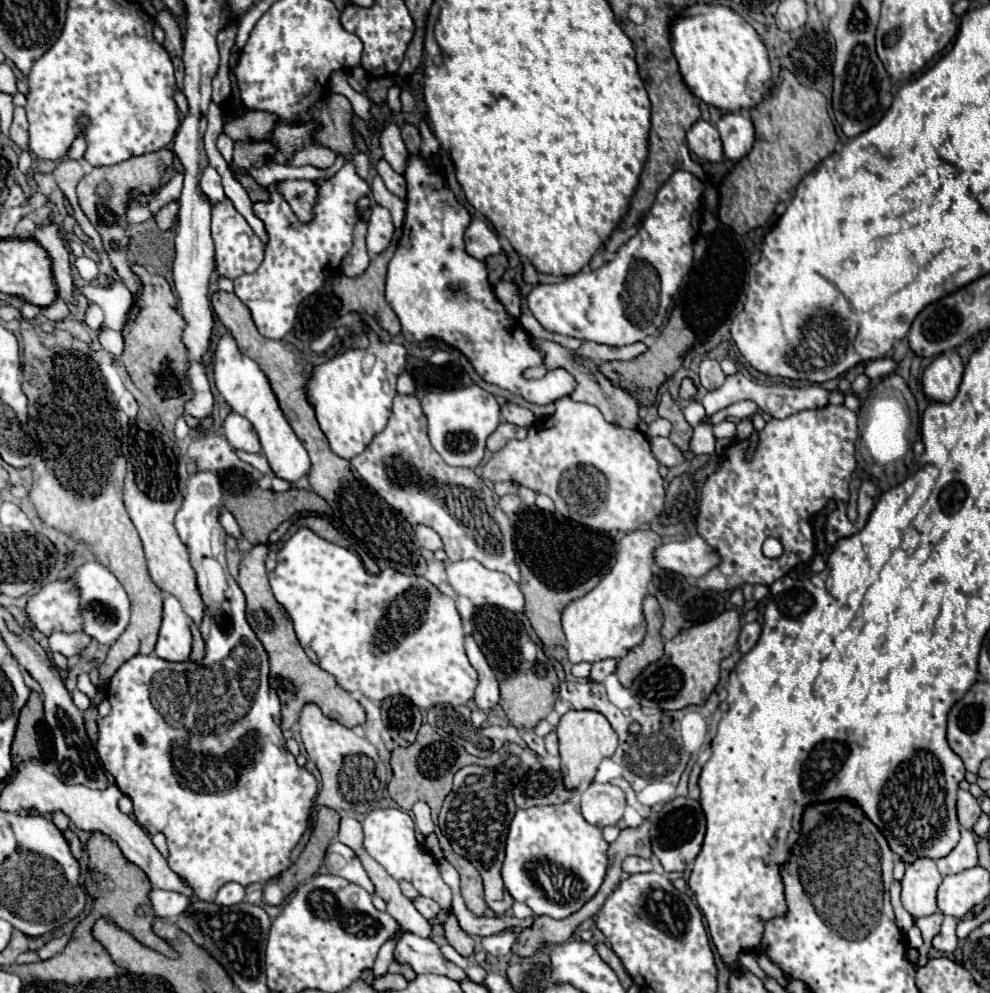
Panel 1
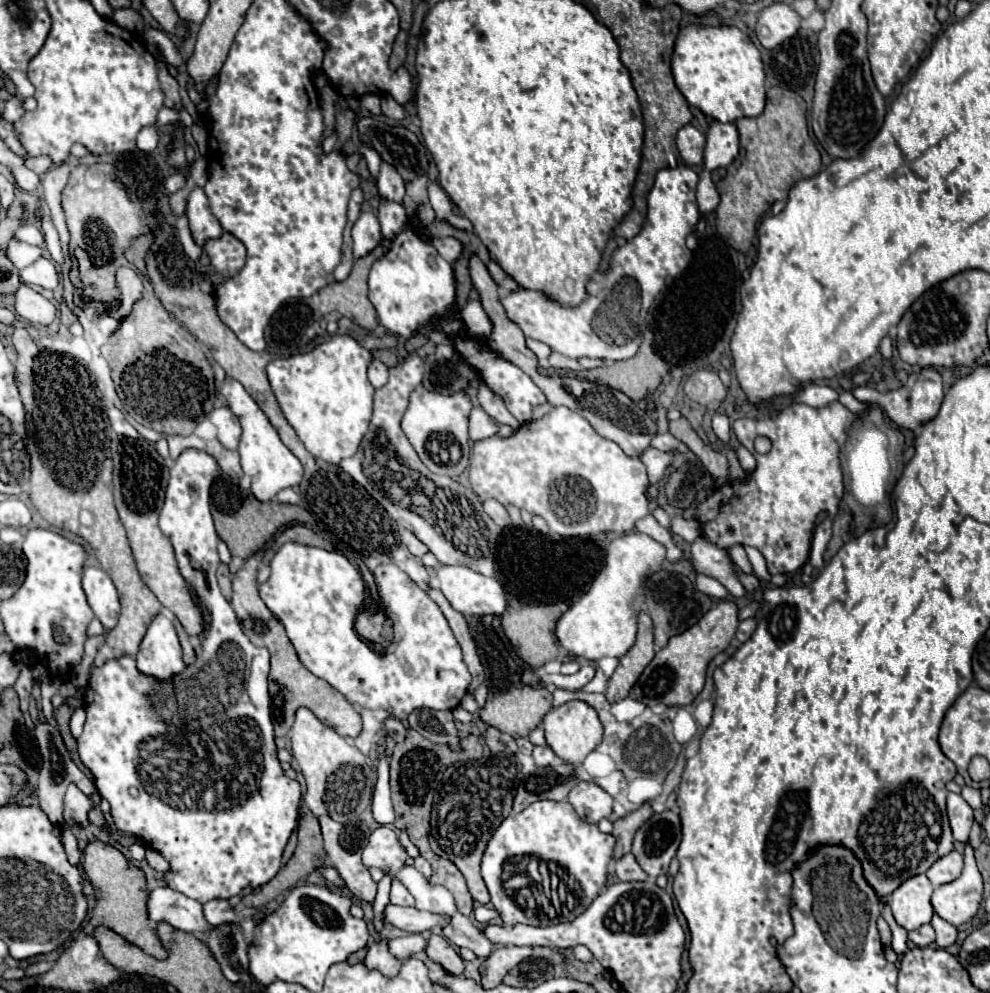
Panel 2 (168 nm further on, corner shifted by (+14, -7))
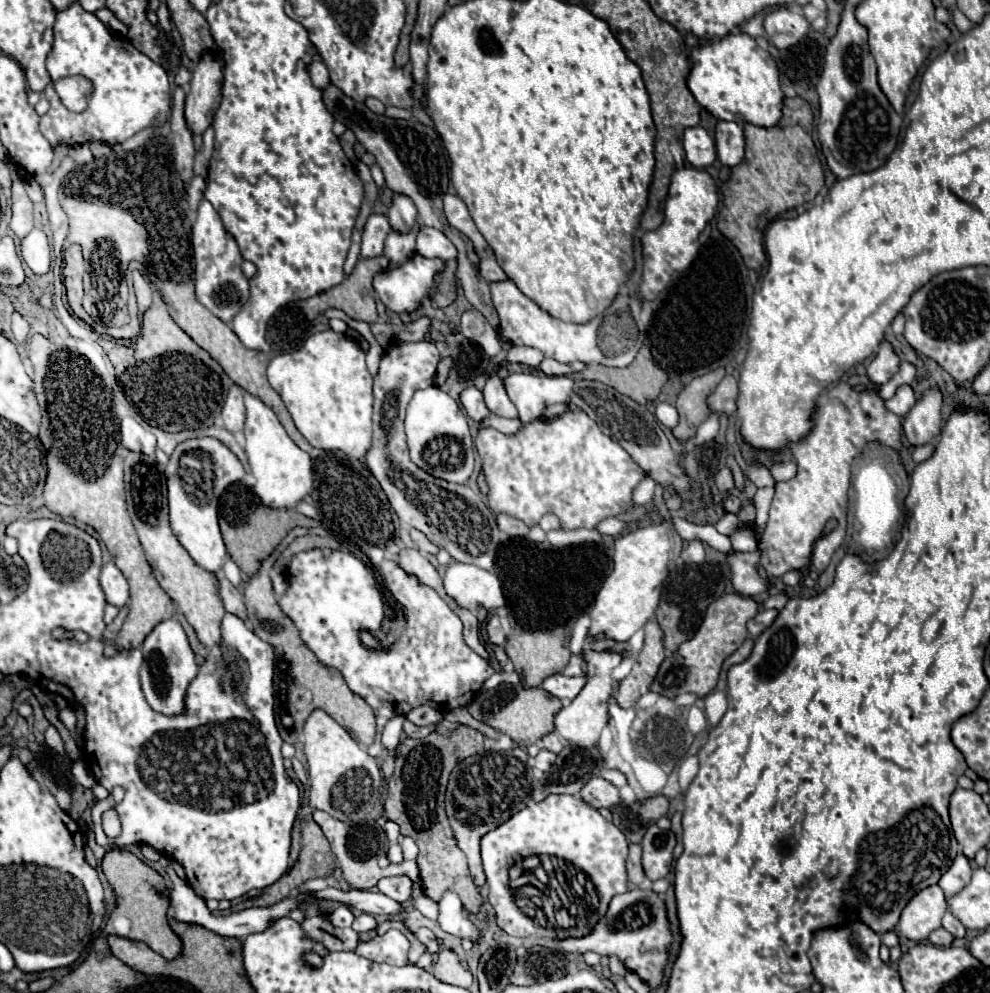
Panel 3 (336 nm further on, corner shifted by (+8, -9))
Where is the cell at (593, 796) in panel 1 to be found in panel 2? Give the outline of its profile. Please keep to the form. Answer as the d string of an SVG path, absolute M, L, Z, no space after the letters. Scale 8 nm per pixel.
M577 782L569 792L569 804L583 822L597 824L601 818L611 816L613 798L595 782Z

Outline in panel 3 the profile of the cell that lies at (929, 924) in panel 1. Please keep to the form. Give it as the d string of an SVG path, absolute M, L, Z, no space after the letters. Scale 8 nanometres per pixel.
M937 928L929 936L929 942L935 946L951 946L953 940L955 940L955 936L951 936L951 932L947 932L945 928Z

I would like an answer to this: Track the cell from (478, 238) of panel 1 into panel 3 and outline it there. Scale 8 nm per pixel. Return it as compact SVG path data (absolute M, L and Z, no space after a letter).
M429 226L419 228L415 252L425 258L441 258L441 260L457 258L457 250L449 242L449 238L443 232L439 232L437 228L429 228Z

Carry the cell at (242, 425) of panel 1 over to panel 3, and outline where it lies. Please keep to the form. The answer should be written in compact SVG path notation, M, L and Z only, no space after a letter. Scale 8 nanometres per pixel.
M233 384L227 398L225 398L225 404L223 404L223 410L221 410L221 418L225 422L225 428L231 430L231 432L239 432L243 430L243 424L245 424L245 404L243 404L243 390Z

